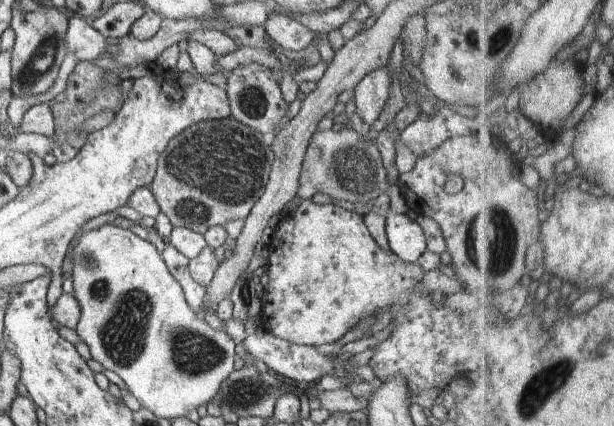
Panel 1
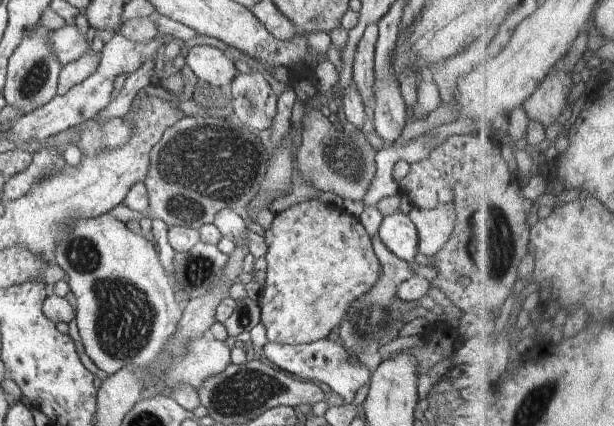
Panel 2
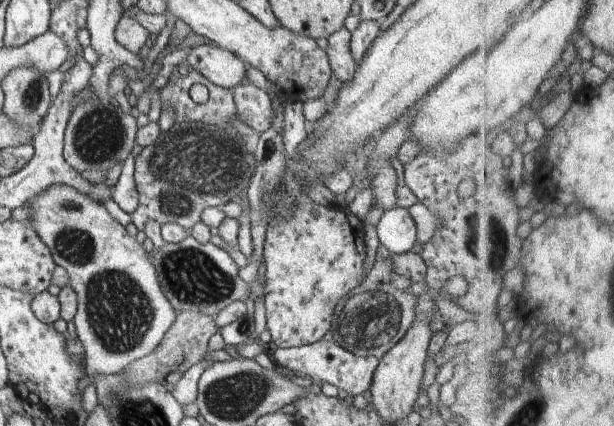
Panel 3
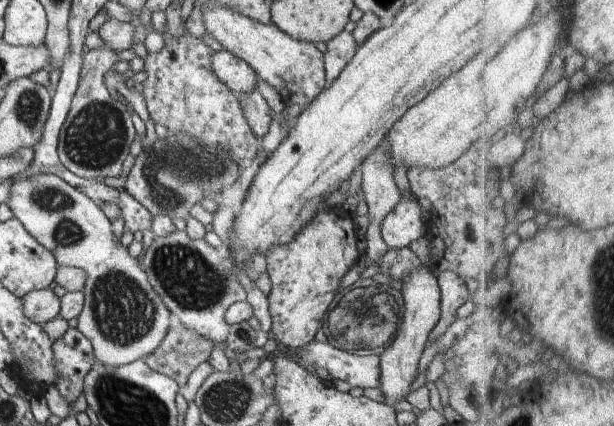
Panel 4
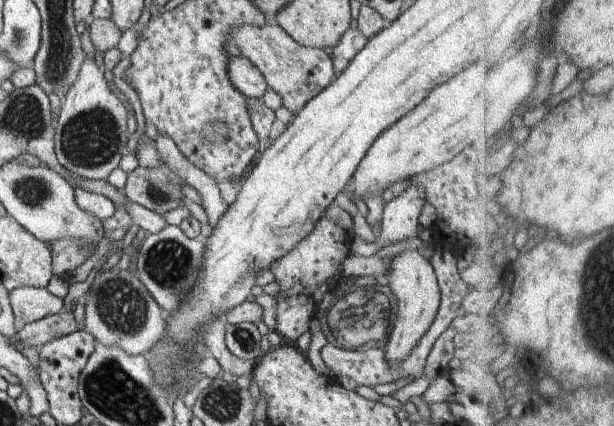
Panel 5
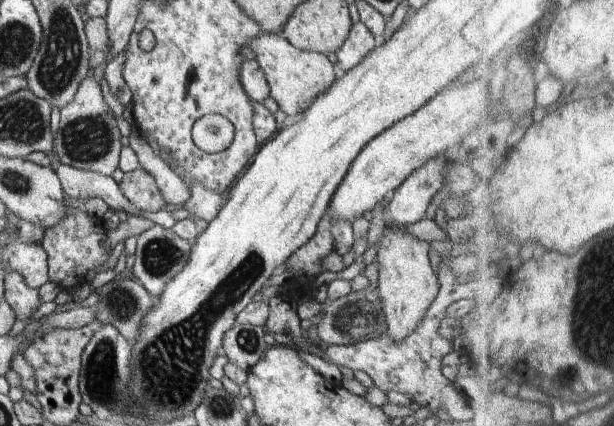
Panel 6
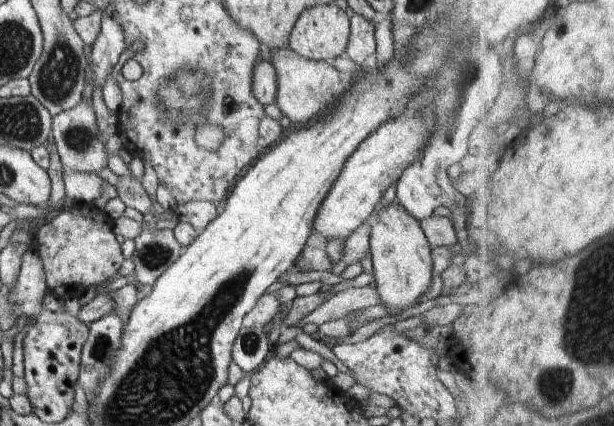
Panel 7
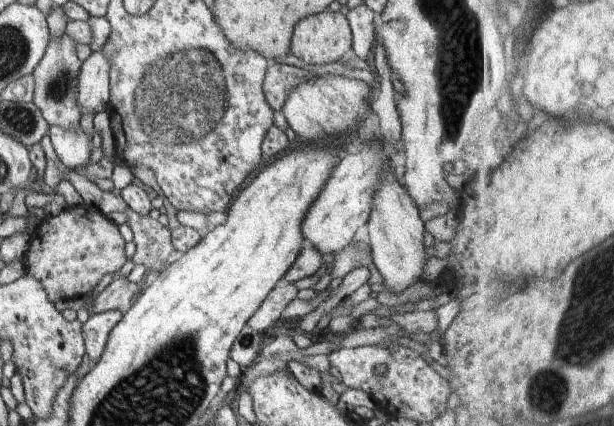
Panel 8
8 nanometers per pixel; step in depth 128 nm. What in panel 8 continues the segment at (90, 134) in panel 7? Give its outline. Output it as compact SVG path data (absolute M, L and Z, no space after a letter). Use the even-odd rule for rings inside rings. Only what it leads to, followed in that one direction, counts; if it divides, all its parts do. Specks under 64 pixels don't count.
M50 125L48 134L58 158L68 169L82 170L90 165L92 137L88 136L80 125L76 130Z

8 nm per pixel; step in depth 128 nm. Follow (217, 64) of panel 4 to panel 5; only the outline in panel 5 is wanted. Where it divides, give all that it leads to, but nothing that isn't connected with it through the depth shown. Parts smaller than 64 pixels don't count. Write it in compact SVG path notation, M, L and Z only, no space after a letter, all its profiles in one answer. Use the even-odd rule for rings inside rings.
M244 56L230 58L228 72L232 84L248 99L262 98L266 92L268 87L266 79L249 58Z

